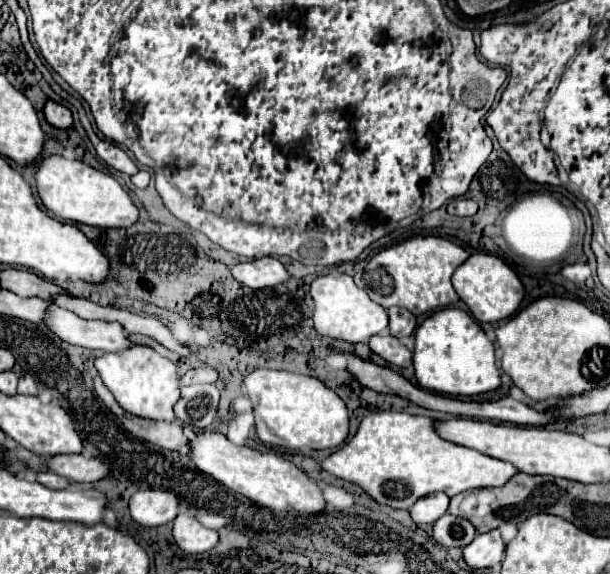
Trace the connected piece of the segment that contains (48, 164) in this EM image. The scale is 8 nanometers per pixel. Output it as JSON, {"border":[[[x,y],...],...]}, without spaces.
{"border":[[[64,156],[44,158],[36,172],[36,184],[44,206],[62,220],[96,224],[100,228],[130,228],[132,222],[140,216],[130,194],[114,176],[104,174],[78,160],[68,160]]]}

